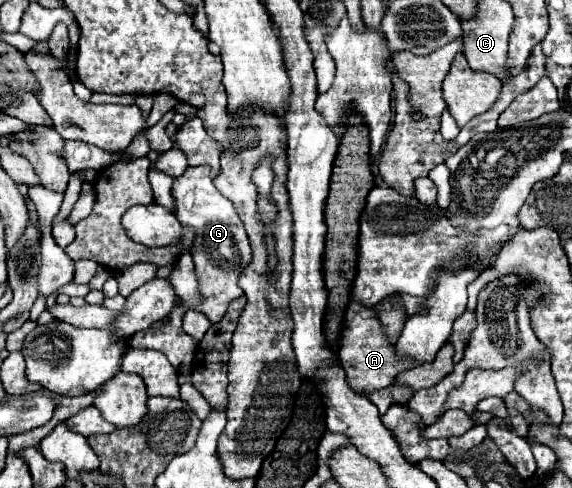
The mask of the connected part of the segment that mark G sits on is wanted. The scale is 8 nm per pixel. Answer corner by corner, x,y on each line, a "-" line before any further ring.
189,166
183,176
173,178
171,194
175,198
173,214
183,226
193,228
195,242
191,246
191,256
195,264
195,276
199,280
199,294
203,300
197,304
197,312
203,312
211,322
219,322
231,300
239,298
243,290
237,280
243,268
251,262
251,248
247,232
231,204
217,188
213,186
209,166

